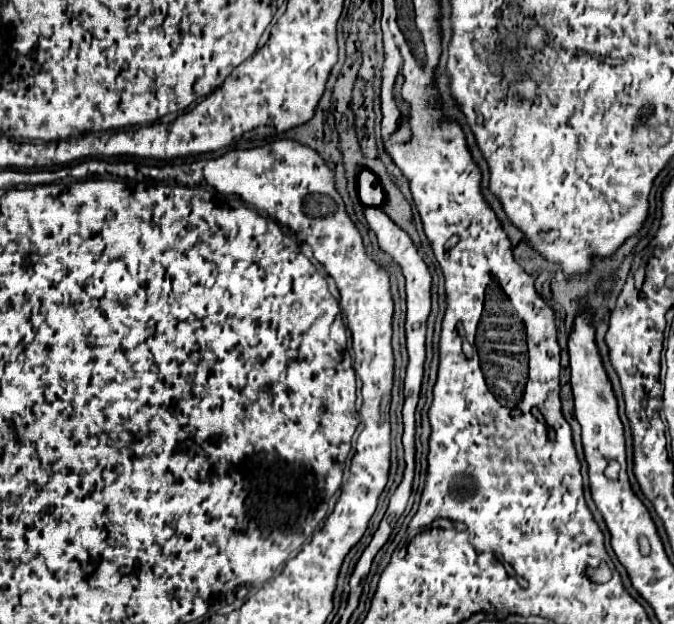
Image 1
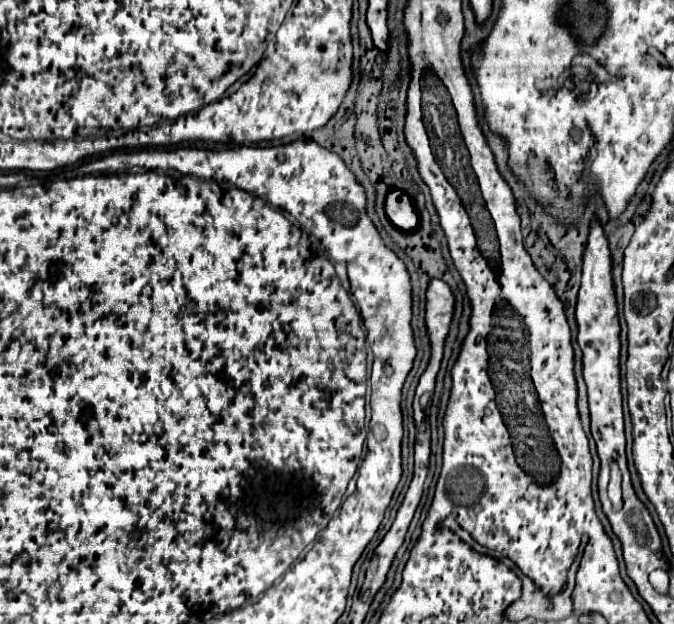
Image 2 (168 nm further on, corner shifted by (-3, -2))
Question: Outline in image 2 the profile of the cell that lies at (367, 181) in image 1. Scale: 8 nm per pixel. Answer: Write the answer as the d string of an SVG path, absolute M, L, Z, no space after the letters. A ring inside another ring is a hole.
M390 190L386 196L386 214L392 224L404 232L416 232L420 216L410 200L410 196L402 190Z

